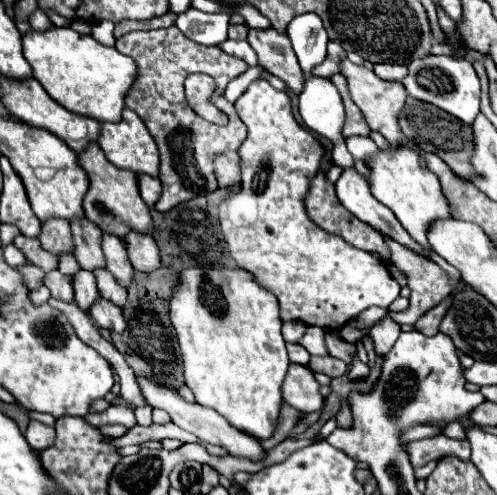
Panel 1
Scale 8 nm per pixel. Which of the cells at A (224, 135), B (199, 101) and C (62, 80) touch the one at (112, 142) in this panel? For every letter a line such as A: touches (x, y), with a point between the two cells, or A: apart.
A: touches (150, 134)
B: apart
C: touches (116, 121)

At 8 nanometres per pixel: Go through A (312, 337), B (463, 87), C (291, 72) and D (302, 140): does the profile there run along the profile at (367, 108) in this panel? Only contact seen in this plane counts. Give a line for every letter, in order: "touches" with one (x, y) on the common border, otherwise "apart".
A: apart
B: touches (404, 87)
C: apart
D: apart

